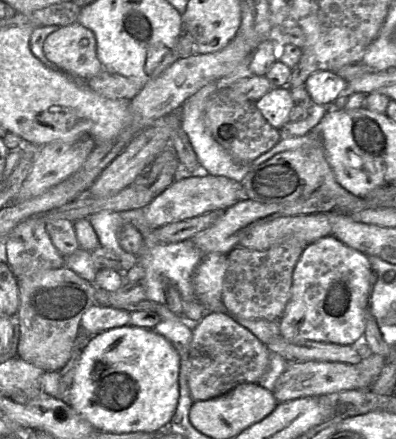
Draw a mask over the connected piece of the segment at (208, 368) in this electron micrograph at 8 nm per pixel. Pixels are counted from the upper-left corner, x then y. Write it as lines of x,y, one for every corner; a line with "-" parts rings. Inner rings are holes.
226,311
206,312
194,326
189,349
189,389
195,401
219,397
241,383
258,383
270,362
270,351

